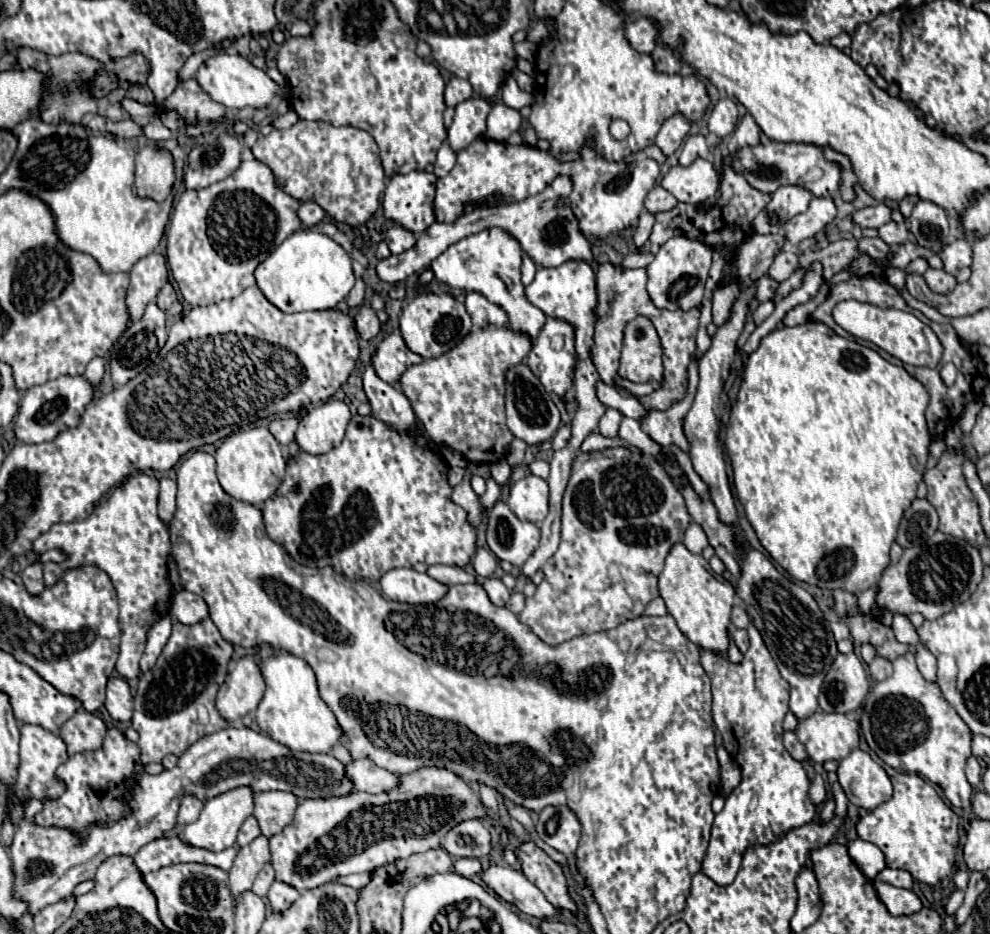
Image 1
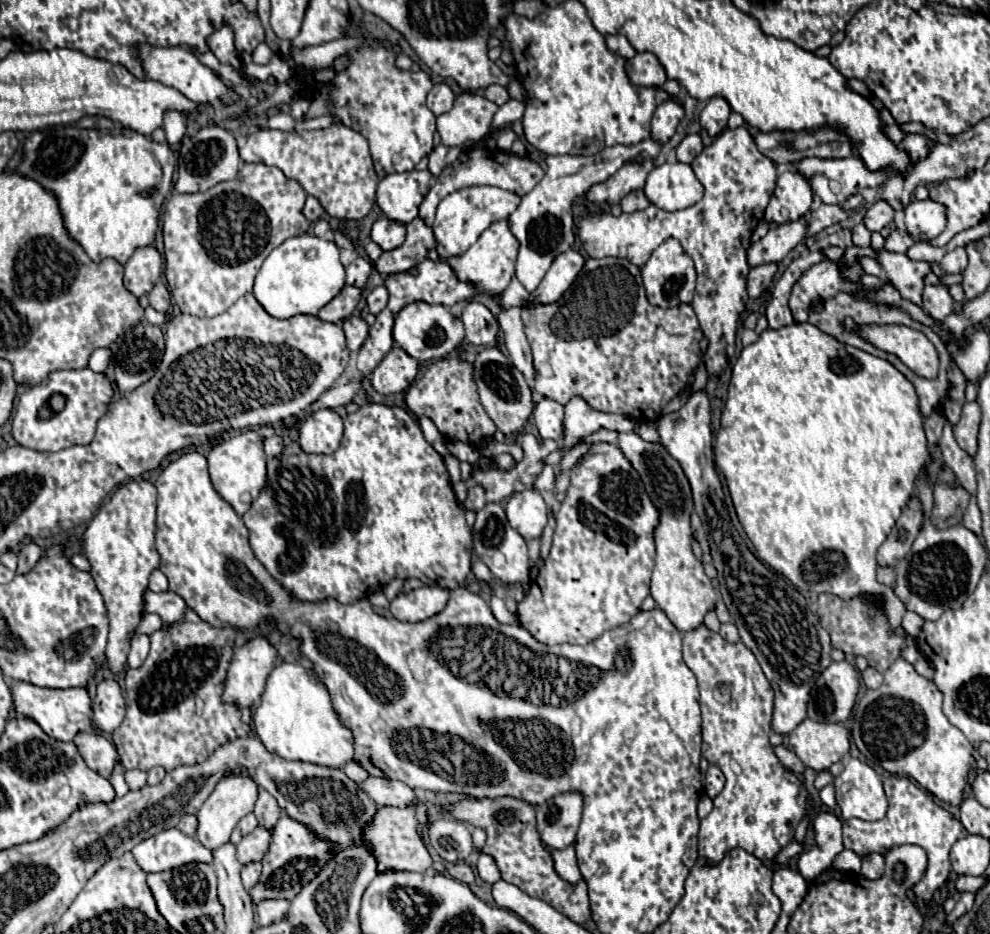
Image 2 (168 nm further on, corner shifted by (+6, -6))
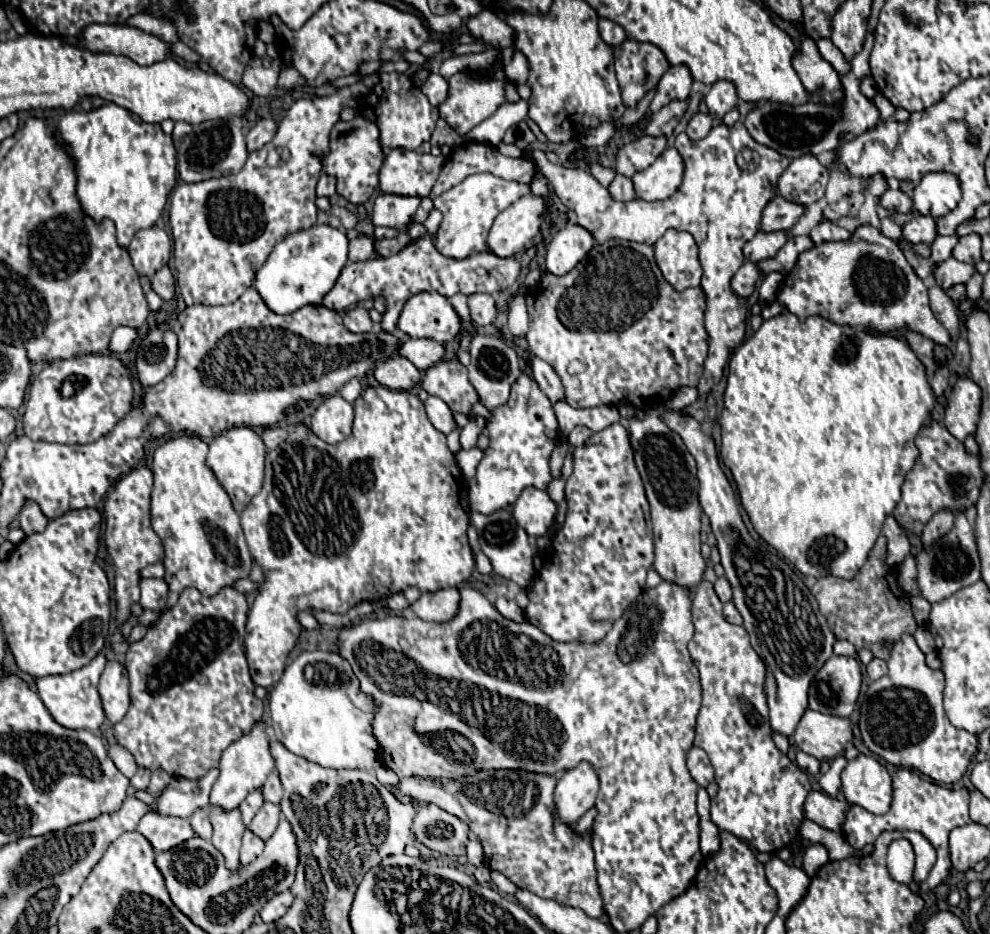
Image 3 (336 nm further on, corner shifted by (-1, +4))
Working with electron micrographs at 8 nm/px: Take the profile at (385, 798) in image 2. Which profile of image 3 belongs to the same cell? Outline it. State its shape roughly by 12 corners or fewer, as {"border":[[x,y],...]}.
{"border":[[486,770],[396,788],[480,838],[518,888],[600,918],[590,834],[556,778]]}

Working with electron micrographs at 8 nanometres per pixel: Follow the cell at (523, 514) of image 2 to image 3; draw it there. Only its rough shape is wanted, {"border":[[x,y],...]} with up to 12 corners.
{"border":[[528,486],[512,514],[530,536],[544,536],[556,504],[546,490]]}

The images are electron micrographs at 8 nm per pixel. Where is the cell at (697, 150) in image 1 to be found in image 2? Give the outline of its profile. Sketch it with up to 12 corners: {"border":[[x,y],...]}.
{"border":[[687,134],[677,146],[677,160],[693,162],[703,150],[699,134]]}

